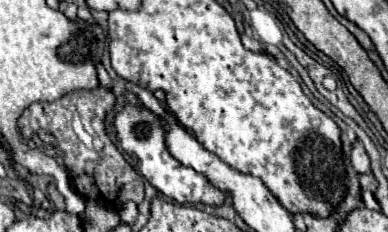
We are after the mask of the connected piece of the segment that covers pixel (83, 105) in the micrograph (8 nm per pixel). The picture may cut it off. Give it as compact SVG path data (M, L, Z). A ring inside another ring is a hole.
M98 86L94 90L78 90L62 96L52 104L32 104L18 118L18 130L22 140L30 140L40 128L54 134L58 140L58 148L64 152L64 162L70 178L70 188L82 196L84 200L94 200L100 206L120 212L128 200L140 204L144 200L144 182L142 176L124 160L124 156L116 150L112 140L106 136L104 118L106 110L102 106L116 104L116 96L110 88ZM80 132L86 132L92 138L92 144L84 144L80 140Z

